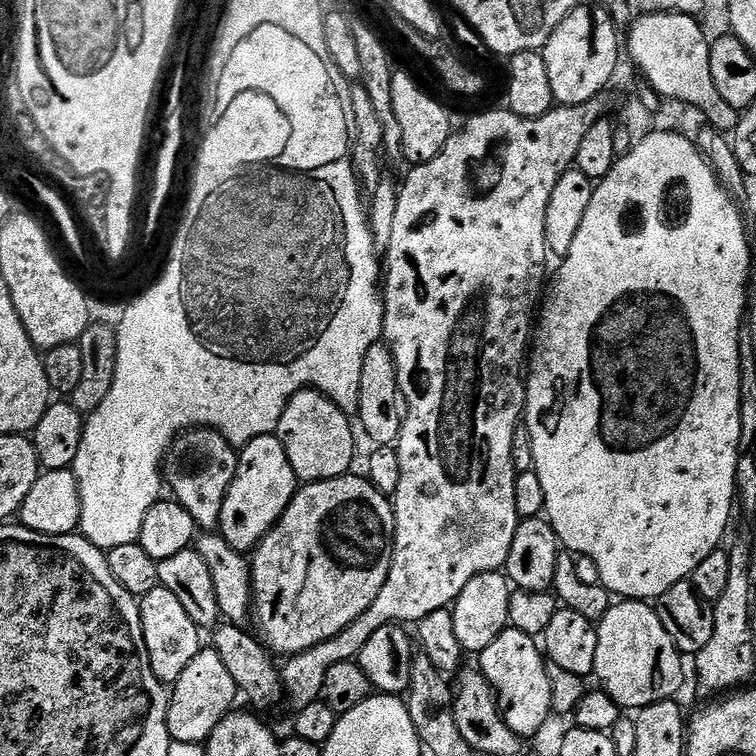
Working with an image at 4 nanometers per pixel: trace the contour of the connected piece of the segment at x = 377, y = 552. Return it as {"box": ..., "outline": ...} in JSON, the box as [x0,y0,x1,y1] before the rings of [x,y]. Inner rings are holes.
{"box":[251,475,396,654],"outline":[[[356,475],[339,476],[338,478],[330,478],[326,482],[314,482],[313,484],[297,487],[294,498],[290,502],[290,506],[286,506],[282,518],[262,537],[260,543],[256,545],[251,553],[254,624],[260,627],[260,632],[258,631],[259,639],[273,653],[295,654],[305,652],[314,646],[318,646],[318,642],[326,642],[330,638],[334,638],[342,629],[350,626],[350,622],[354,622],[354,618],[361,616],[370,606],[370,602],[374,602],[374,598],[378,598],[378,590],[382,590],[382,586],[390,574],[392,542],[396,538],[396,509],[393,501],[389,497],[383,496],[372,485],[371,480],[363,475],[360,475],[361,477]]]}

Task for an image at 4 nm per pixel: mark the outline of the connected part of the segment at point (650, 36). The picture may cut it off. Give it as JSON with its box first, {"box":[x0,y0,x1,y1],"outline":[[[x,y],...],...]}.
{"box":[626,12,733,132],"outline":[[[681,12],[637,15],[626,32],[626,56],[635,64],[642,80],[652,86],[659,96],[697,107],[705,116],[707,127],[724,132],[731,127],[733,109],[730,102],[718,94],[718,86],[714,86],[714,74],[710,74],[712,45],[709,37],[704,37],[700,22],[697,17]]]}

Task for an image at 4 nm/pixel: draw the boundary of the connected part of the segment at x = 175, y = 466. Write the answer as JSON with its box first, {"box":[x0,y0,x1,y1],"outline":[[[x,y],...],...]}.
{"box":[162,428,237,529],"outline":[[[193,428],[185,430],[173,440],[164,458],[162,476],[171,495],[186,510],[190,510],[190,518],[194,518],[197,529],[219,529],[222,518],[222,502],[226,502],[226,494],[230,490],[230,482],[234,482],[237,449],[221,432],[212,428]]]}

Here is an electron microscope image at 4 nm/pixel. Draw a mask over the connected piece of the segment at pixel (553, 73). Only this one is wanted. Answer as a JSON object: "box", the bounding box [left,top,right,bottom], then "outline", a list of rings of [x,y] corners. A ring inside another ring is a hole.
{"box":[542,2,622,105],"outline":[[[586,2],[576,8],[565,20],[557,26],[554,34],[545,42],[542,55],[546,62],[546,74],[550,74],[550,90],[553,101],[557,105],[581,104],[590,98],[601,95],[609,87],[611,75],[614,74],[615,64],[622,59],[622,40],[618,37],[618,29],[611,14],[604,6],[595,8],[592,2]]]}

